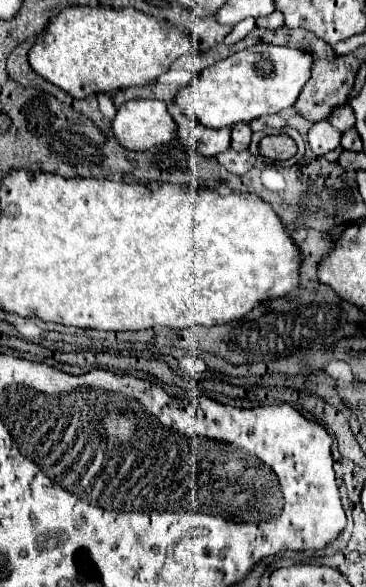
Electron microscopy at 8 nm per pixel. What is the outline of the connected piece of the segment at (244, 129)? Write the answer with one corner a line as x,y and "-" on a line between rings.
235,123
231,127
231,147
235,151
245,151
251,143
251,127
245,123

